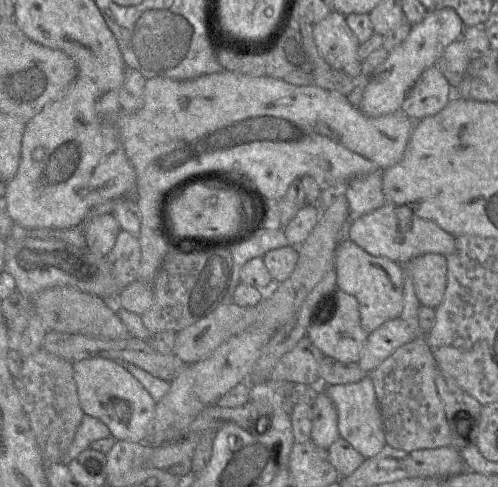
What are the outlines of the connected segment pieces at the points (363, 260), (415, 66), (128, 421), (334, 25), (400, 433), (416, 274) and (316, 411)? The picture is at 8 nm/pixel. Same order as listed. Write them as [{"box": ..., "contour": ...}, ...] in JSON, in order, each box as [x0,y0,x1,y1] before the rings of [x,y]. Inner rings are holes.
[{"box":[334,239,403,333],"contour":[[[349,239],[340,240],[334,255],[337,289],[353,295],[359,302],[363,329],[371,333],[388,320],[399,318],[403,309],[403,271],[401,264],[372,256]]]},{"box":[358,8,464,118],"contour":[[[452,8],[427,11],[420,23],[411,26],[406,39],[388,53],[385,61],[366,77],[358,109],[373,118],[400,111],[403,100],[421,73],[426,68],[436,65],[446,47],[461,38],[464,27],[462,20]]]},{"box":[73,357,156,443],"contour":[[[92,357],[73,364],[80,406],[84,414],[101,420],[116,441],[143,443],[154,418],[156,403],[123,365],[104,357]]]},{"box":[313,10,362,79],"contour":[[[331,10],[322,21],[313,25],[313,37],[322,57],[332,68],[355,79],[362,77],[362,61],[357,53],[359,43],[346,24],[344,15]]]},{"box":[368,335,450,452],"contour":[[[424,335],[399,347],[368,374],[375,387],[388,446],[407,452],[450,446],[450,429],[435,383],[437,369]]]},{"box":[408,253,446,309],"contour":[[[434,253],[424,254],[408,263],[421,305],[436,309],[443,301],[446,291],[446,257]]]},{"box":[310,391,339,450],"contour":[[[320,391],[312,407],[310,441],[328,450],[339,437],[337,409],[328,395]]]}]

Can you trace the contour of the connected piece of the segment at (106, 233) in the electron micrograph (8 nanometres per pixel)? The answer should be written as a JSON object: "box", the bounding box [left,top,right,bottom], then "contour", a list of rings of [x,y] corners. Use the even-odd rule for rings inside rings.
{"box":[85,213,120,257],"contour":[[[112,213],[88,220],[85,225],[87,249],[98,257],[107,257],[120,230],[120,225]]]}

